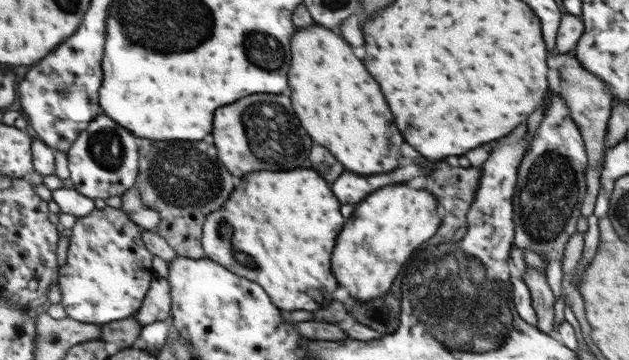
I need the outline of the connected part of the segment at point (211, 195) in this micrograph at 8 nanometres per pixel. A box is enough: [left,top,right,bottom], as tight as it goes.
[135,139,233,259]

